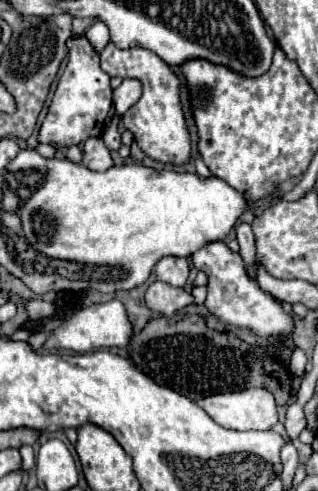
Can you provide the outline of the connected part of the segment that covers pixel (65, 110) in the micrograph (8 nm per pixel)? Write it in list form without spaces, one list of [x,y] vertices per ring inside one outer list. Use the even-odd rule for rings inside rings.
[[[76,35],[68,39],[68,63],[54,91],[48,115],[40,127],[38,141],[56,147],[80,145],[88,137],[100,137],[104,131],[104,121],[112,107],[112,87],[110,75],[102,71],[100,57],[86,35]]]

